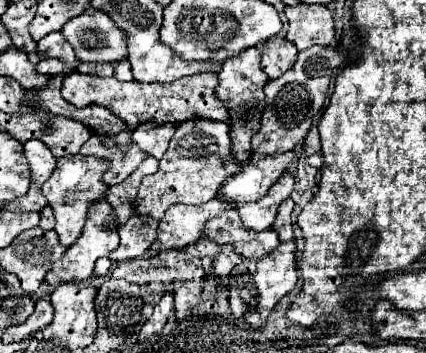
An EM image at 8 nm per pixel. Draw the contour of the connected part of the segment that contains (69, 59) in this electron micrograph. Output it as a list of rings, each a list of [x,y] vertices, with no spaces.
[[[59,32],[47,34],[43,40],[39,40],[37,42],[37,52],[41,52],[47,58],[59,58],[59,60],[63,60],[63,64],[65,64],[63,74],[71,74],[73,68],[77,66],[77,58],[75,58],[73,48],[69,46],[69,42]]]

